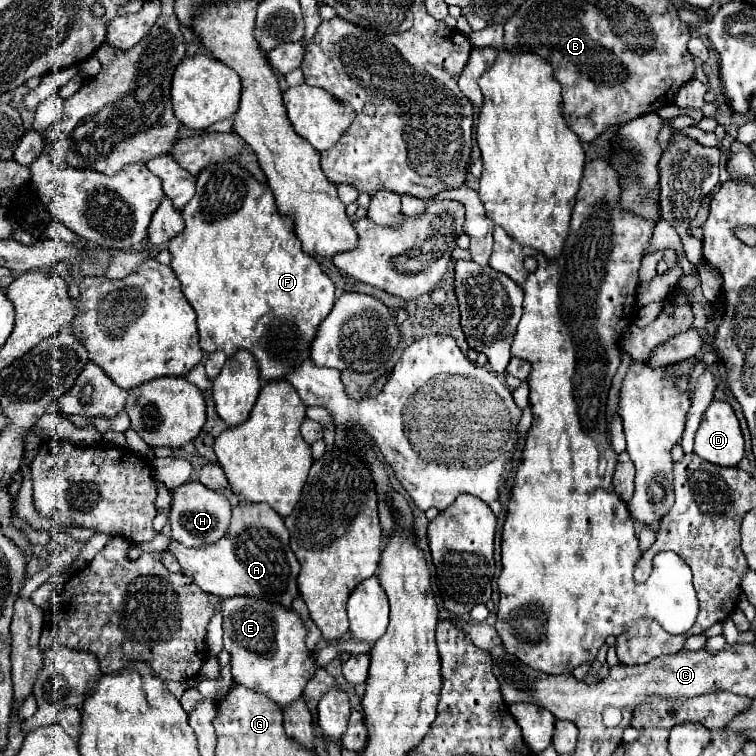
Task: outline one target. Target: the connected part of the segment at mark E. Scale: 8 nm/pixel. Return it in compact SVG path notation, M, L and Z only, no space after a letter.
M247 596L223 600L223 642L231 652L233 680L245 688L265 694L279 708L299 700L311 670L315 670L305 646L305 626L293 610L283 610L273 602Z

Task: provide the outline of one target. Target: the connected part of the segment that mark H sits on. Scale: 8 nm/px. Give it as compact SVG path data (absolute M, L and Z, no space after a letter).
M201 482L183 484L173 490L173 502L171 502L171 532L177 542L189 548L209 546L215 544L227 534L231 522L231 502L225 494L205 488Z

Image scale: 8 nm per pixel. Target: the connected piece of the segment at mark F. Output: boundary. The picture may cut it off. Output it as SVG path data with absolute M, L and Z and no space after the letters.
M237 162L209 166L209 170L197 176L195 188L195 196L183 208L185 230L169 242L169 252L173 254L171 268L181 282L181 290L197 312L199 344L207 354L221 350L233 356L237 350L251 350L259 362L263 382L285 380L289 372L311 358L311 342L317 328L333 310L335 286L321 266L301 250L293 222L279 216L271 190L259 184Z

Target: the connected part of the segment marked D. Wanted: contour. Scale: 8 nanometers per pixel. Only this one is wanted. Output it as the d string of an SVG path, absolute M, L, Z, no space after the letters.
M711 402L695 436L695 454L717 466L737 466L743 458L743 434L727 402Z

